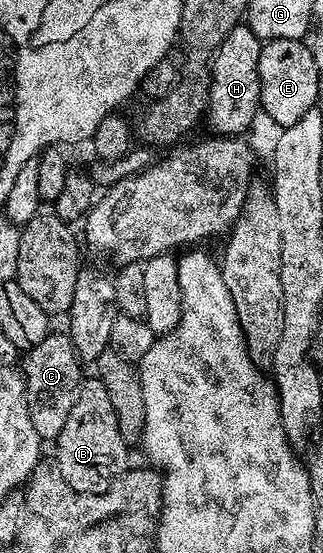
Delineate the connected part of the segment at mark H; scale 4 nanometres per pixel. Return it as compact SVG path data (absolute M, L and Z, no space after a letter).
M239 25L227 33L223 45L219 45L217 55L213 59L213 76L209 86L209 106L207 108L207 123L209 119L210 132L221 137L241 137L253 123L253 118L259 115L261 106L261 82L259 81L259 53L263 40L247 25Z

